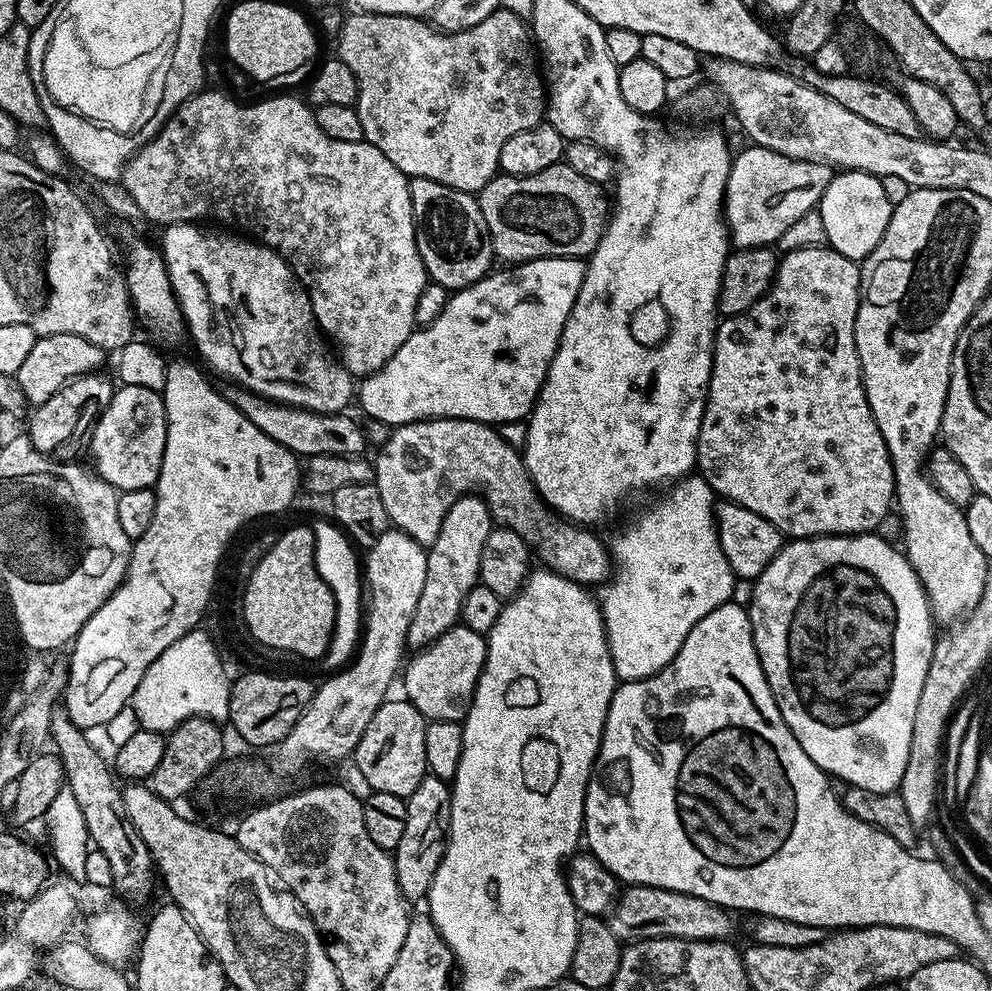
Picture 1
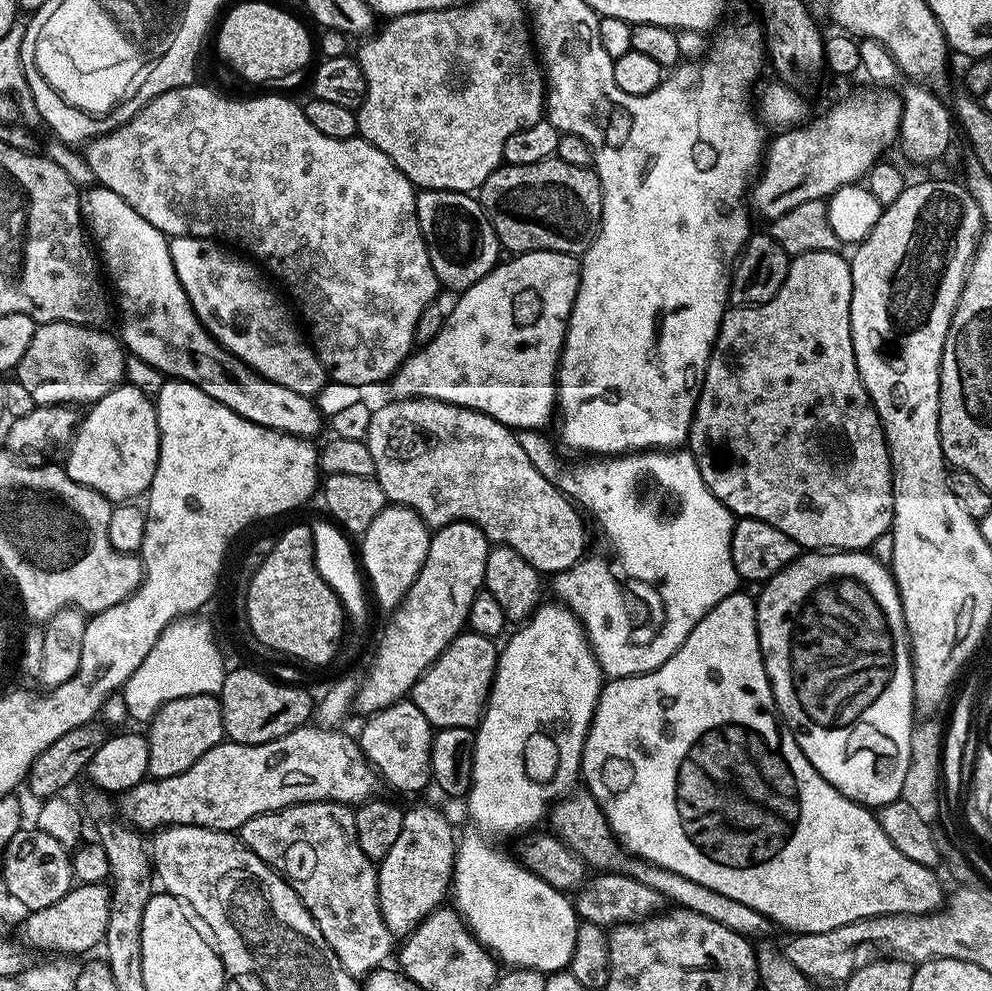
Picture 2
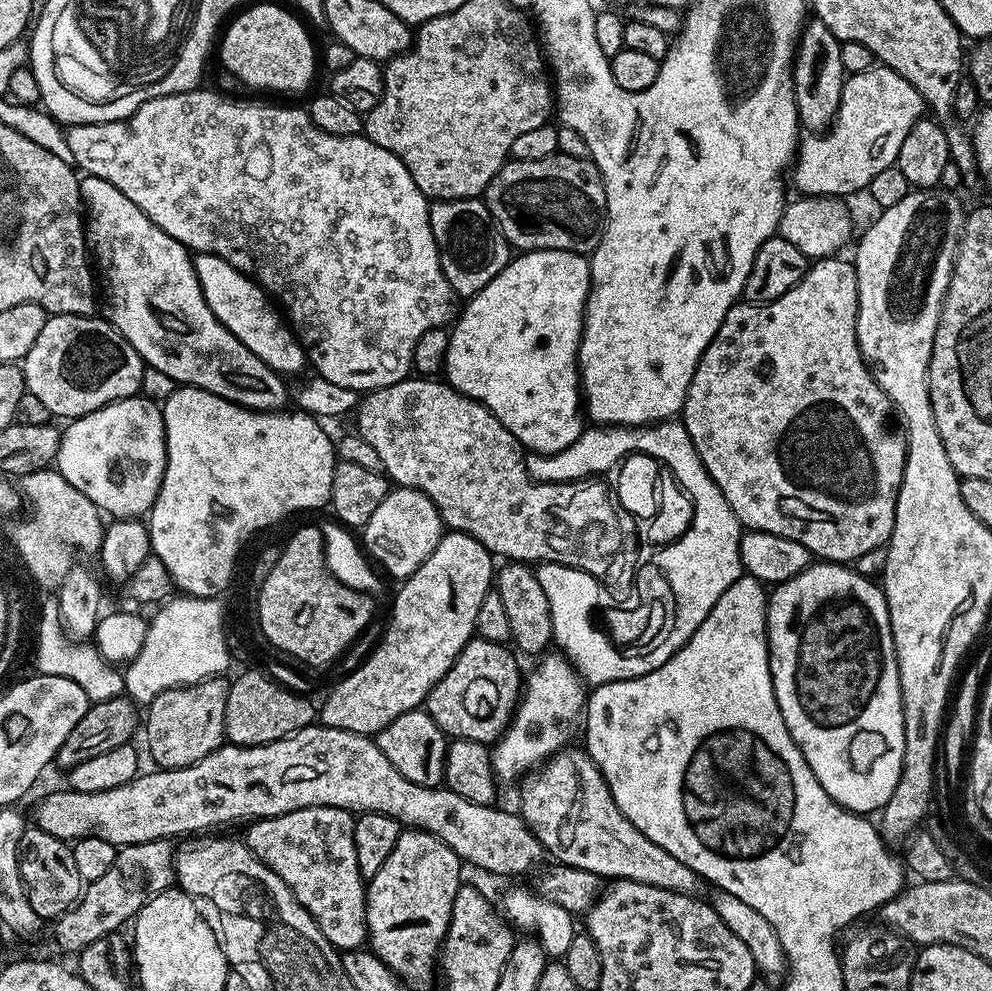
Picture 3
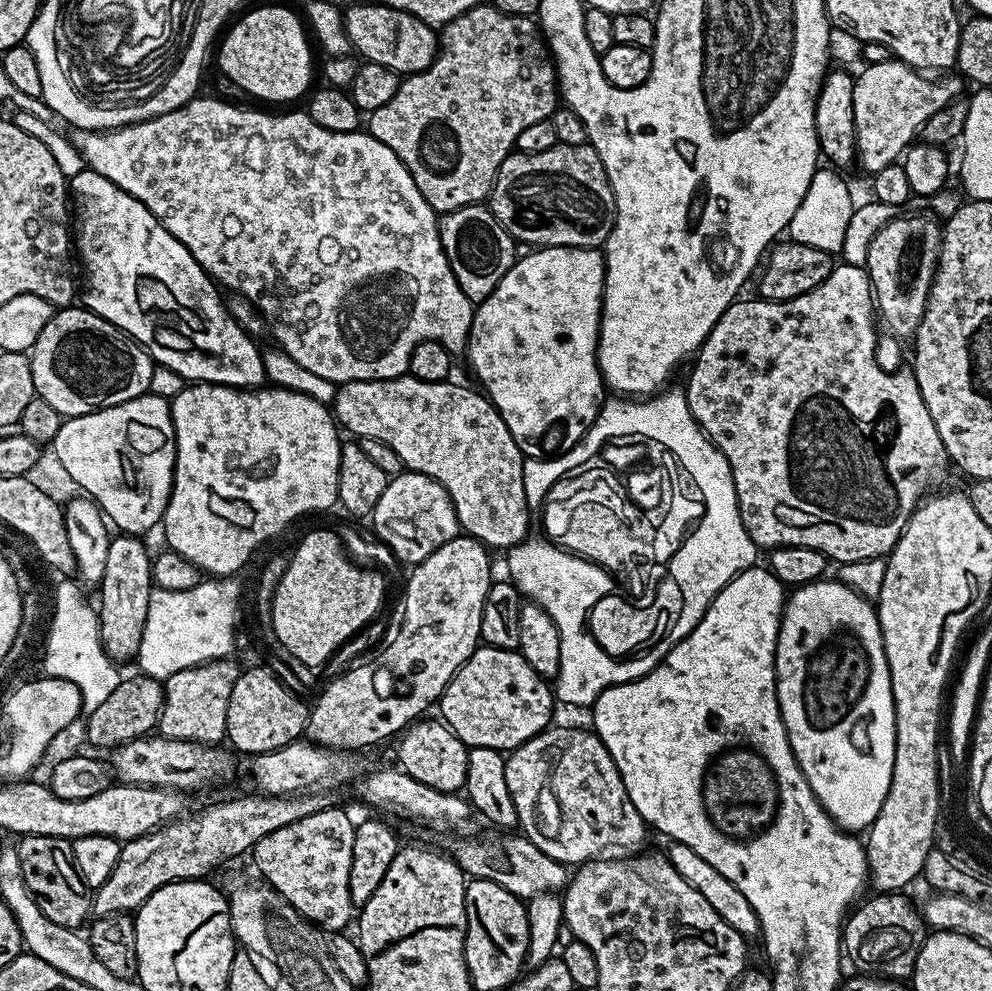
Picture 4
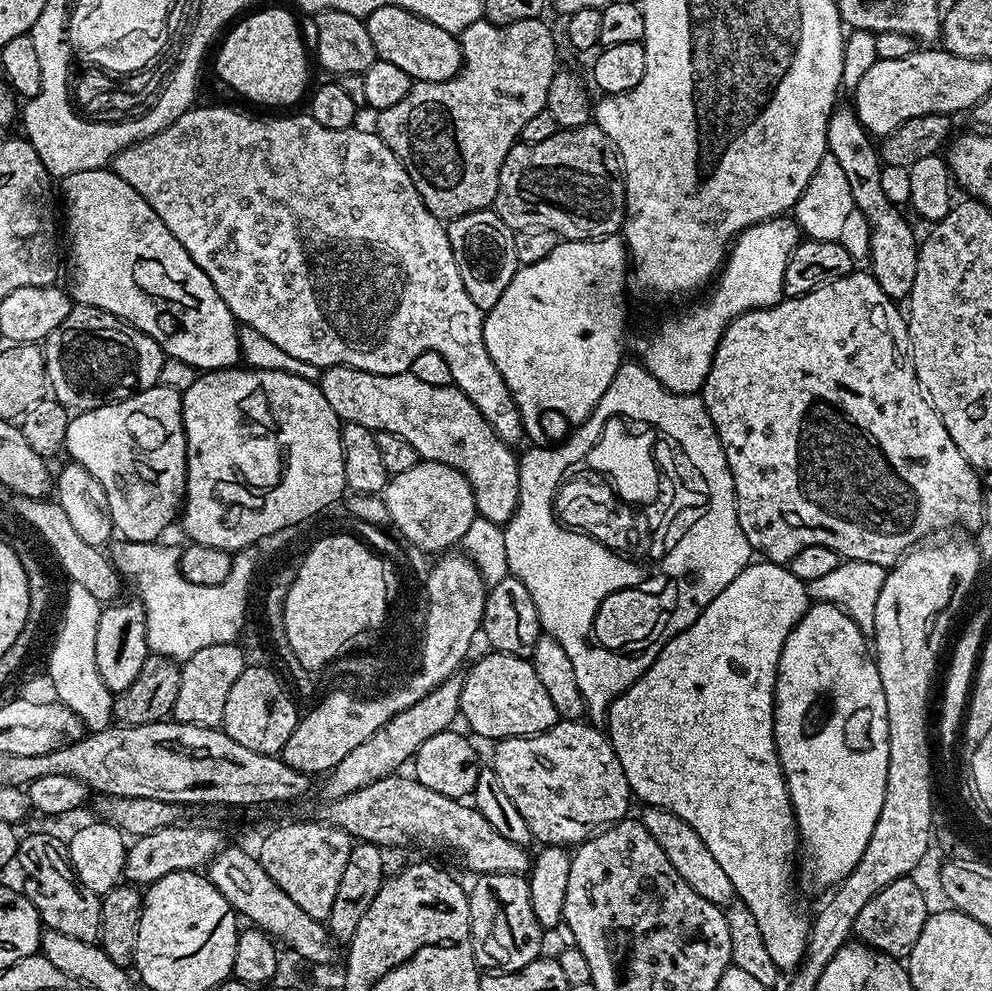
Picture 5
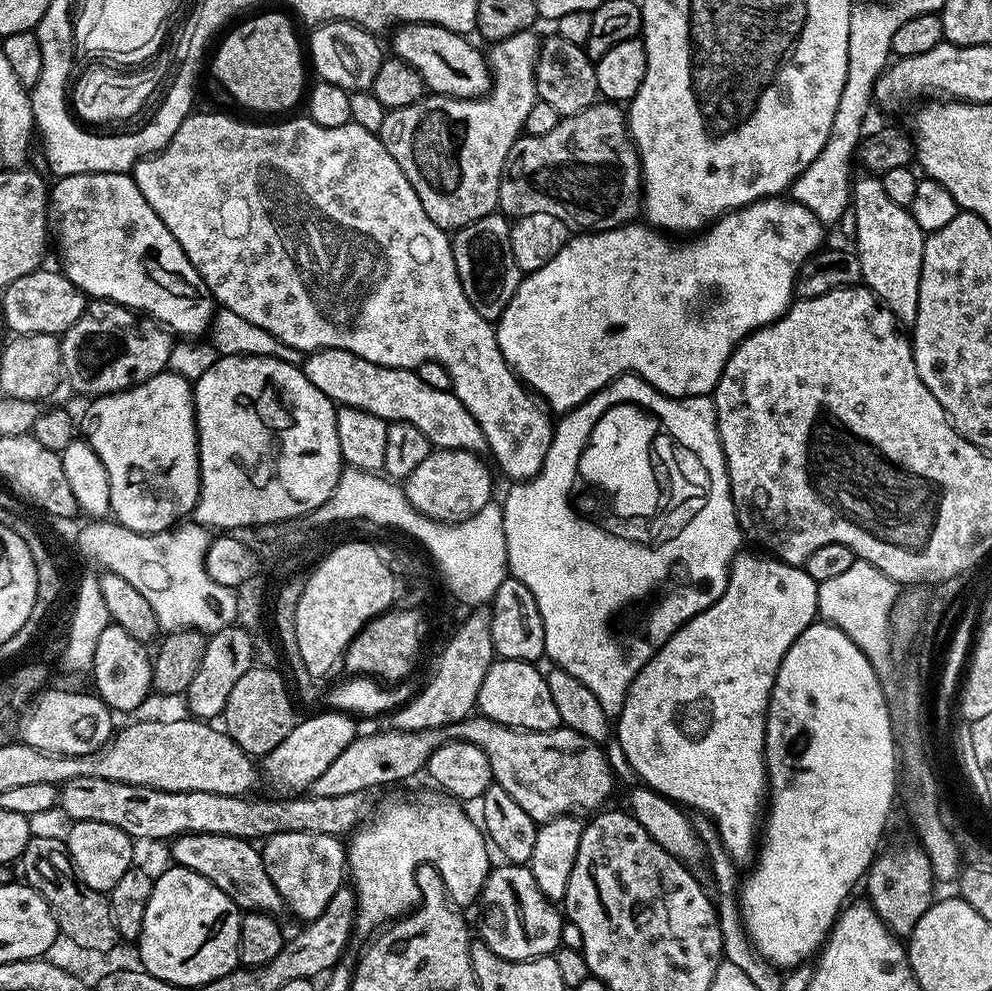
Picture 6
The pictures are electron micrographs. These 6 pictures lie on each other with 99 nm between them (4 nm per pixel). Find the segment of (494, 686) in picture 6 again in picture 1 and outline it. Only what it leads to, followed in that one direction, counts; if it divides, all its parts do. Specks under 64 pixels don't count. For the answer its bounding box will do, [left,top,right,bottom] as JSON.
[403,622,487,721]

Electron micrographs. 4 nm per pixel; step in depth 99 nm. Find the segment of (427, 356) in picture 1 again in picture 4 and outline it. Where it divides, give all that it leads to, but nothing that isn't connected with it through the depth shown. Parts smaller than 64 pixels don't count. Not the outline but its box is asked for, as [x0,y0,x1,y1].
[466,248,606,458]

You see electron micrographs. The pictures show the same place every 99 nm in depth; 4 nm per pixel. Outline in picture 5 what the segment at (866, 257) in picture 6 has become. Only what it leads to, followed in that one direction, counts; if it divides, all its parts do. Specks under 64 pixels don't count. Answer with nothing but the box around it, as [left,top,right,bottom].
[826,106,918,301]

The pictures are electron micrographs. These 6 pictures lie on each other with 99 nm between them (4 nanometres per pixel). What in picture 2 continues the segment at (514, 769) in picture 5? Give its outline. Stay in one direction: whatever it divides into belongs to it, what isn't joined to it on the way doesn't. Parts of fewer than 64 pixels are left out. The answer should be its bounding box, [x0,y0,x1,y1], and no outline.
[550,790,776,940]

